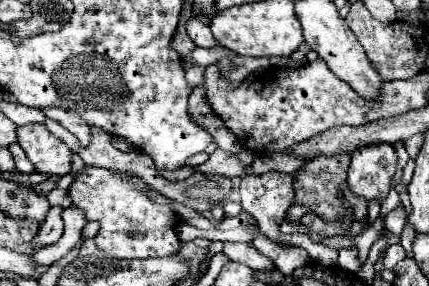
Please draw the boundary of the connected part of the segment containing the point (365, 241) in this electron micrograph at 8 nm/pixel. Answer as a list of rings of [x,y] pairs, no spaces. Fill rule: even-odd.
[[[378,217],[373,224],[369,224],[366,229],[355,238],[354,243],[358,249],[358,260],[361,264],[366,261],[371,246],[375,240],[379,238],[384,229],[383,219]]]

